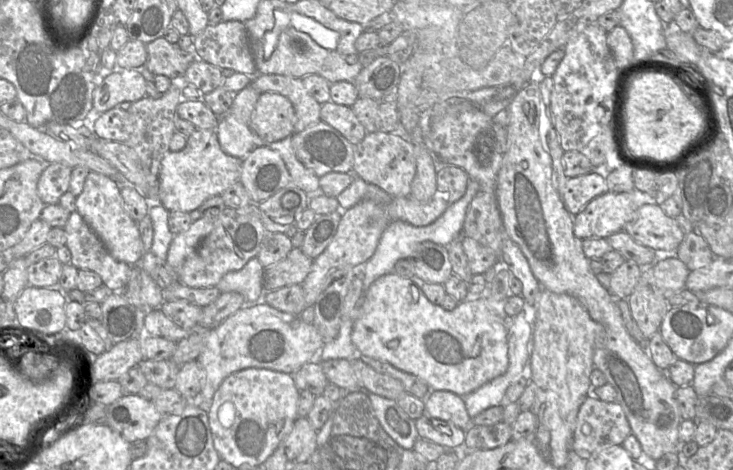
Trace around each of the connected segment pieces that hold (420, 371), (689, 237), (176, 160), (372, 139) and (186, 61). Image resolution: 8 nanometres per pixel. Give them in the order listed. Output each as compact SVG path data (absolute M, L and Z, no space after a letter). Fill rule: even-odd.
M396 273L383 275L372 283L364 294L364 303L358 312L358 317L354 322L352 330L352 343L356 349L356 354L364 359L376 359L387 362L401 371L415 375L426 382L432 391L450 391L461 397L469 395L493 379L505 374L509 367L508 331L502 317L498 314L497 306L492 306L485 296L470 296L467 300L459 302L454 310L447 311L440 305L432 304L428 300L421 288L423 283L429 282L405 278Z
M687 230L682 243L676 251L676 257L691 272L709 265L715 256L706 240L696 230Z
M196 129L181 151L168 151L161 162L158 202L169 212L190 213L209 198L218 196L239 181L242 160L224 153L216 131Z
M380 130L367 133L365 138L354 146L352 171L355 176L380 187L393 198L409 197L416 173L414 145L401 131L388 133Z
M159 37L146 44L147 59L144 68L154 76L164 75L172 81L183 83L187 68L197 59L193 51L182 49Z

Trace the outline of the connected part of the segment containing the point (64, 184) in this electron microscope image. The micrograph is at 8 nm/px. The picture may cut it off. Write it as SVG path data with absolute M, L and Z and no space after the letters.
M62 163L47 164L38 181L38 195L45 205L58 204L61 196L69 190L72 167Z

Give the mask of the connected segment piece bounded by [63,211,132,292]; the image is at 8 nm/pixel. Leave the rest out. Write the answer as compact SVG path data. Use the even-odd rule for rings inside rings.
M70 213L66 225L66 246L71 252L71 264L78 270L90 270L100 275L103 284L113 292L127 284L132 266L116 260L81 215Z

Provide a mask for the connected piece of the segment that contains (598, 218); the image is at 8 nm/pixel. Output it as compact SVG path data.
M635 192L611 193L593 199L573 218L574 235L581 239L607 239L623 231L639 207Z

